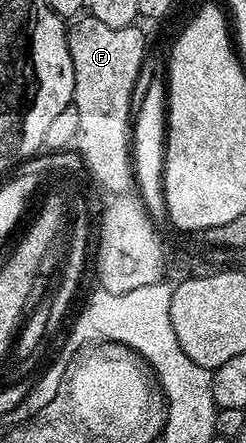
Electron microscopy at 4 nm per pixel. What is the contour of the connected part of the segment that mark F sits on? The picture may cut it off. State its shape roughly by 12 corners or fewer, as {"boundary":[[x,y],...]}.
{"boundary":[[132,24],[67,26],[75,146],[91,182],[133,186],[131,97],[149,54]]}

